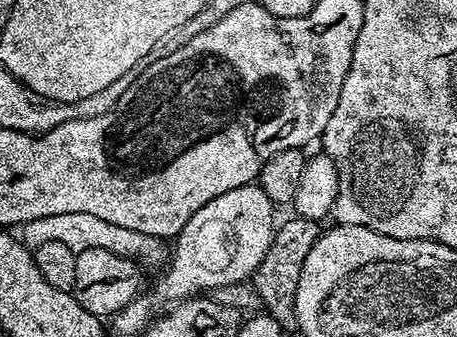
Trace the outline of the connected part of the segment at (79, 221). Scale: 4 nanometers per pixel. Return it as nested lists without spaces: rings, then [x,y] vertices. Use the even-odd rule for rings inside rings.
[[[58,214],[41,220],[31,220],[23,225],[22,239],[33,250],[42,246],[42,242],[62,242],[73,248],[76,253],[87,248],[110,250],[110,254],[118,254],[125,256],[128,260],[135,260],[145,269],[156,268],[160,263],[163,265],[170,256],[169,245],[164,245],[167,243],[161,237],[138,234],[134,230],[122,230],[122,226],[102,222],[102,218],[94,218],[94,214]]]

